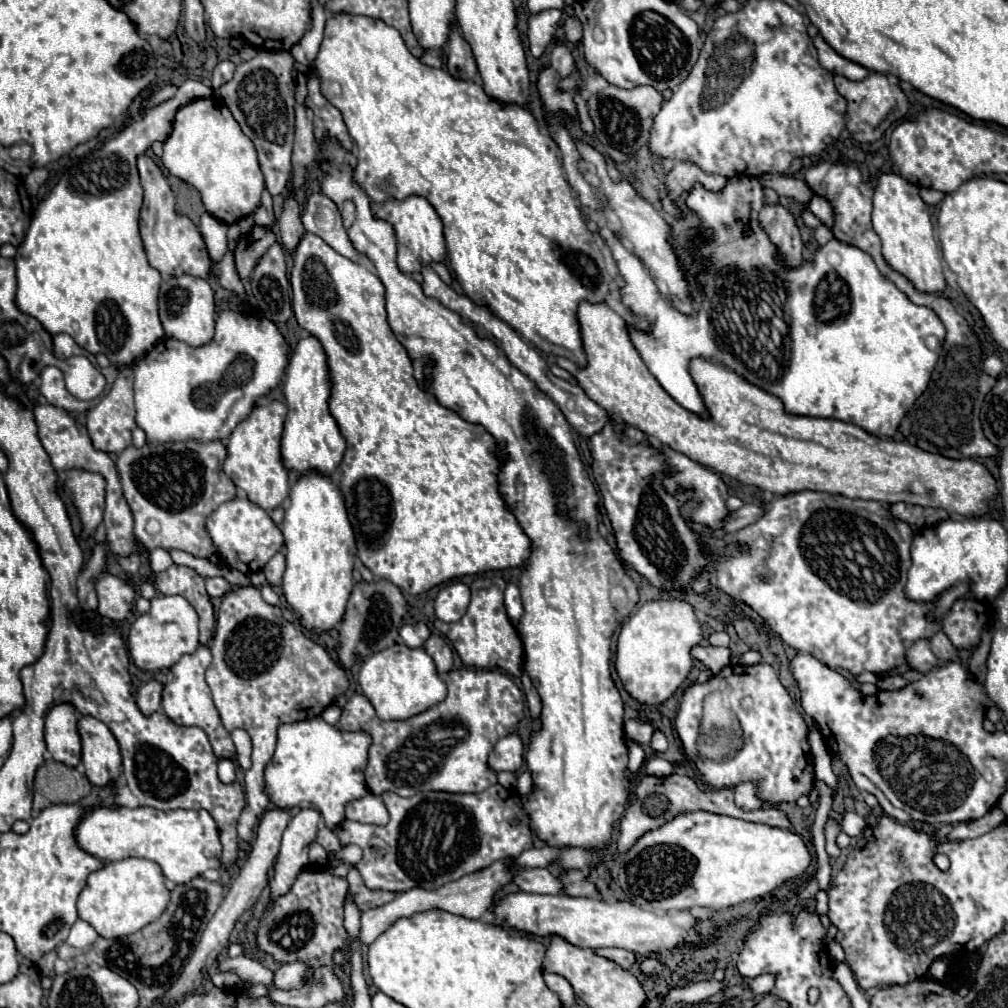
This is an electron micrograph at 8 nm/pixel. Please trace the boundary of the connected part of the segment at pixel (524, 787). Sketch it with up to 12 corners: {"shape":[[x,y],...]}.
{"shape":[[531,773],[519,775],[517,789],[521,795],[535,791]]}

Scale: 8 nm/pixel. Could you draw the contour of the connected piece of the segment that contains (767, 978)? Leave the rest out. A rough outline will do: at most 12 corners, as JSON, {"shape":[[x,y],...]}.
{"shape":[[759,975],[751,981],[757,995],[765,995],[773,989],[777,975]]}

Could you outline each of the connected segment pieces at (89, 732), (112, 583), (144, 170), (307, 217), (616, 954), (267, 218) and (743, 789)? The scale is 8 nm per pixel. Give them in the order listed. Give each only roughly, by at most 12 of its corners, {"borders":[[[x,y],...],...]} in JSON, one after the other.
{"borders":[[[83,715],[81,765],[97,787],[117,781],[121,753],[109,727]],[[111,573],[95,581],[99,615],[133,621],[133,589]],[[149,155],[137,167],[145,189],[139,227],[163,279],[207,279],[211,259]],[[323,193],[309,197],[305,229],[359,263],[337,205]],[[597,949],[597,955],[631,969],[637,961],[627,949]],[[265,191],[261,207],[253,219],[257,225],[271,229],[275,215],[271,195]],[[753,781],[739,783],[735,803],[745,811],[759,809],[763,801]]]}

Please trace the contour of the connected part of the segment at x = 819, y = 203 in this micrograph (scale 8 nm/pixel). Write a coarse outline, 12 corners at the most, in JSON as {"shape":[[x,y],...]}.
{"shape":[[813,195],[809,209],[825,225],[833,227],[831,205]]}

